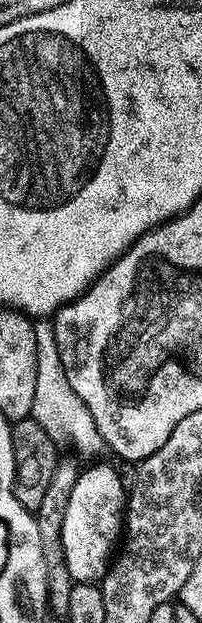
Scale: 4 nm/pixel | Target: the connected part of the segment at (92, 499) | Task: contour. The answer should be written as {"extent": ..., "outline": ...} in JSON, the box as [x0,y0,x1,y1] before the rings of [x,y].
{"extent":[60,464,126,582],"outline":[[[108,464],[85,467],[78,482],[74,482],[70,502],[66,502],[66,512],[60,530],[64,571],[73,581],[96,582],[103,577],[110,567],[110,557],[121,539],[125,524],[126,484],[120,481],[119,474]]]}

